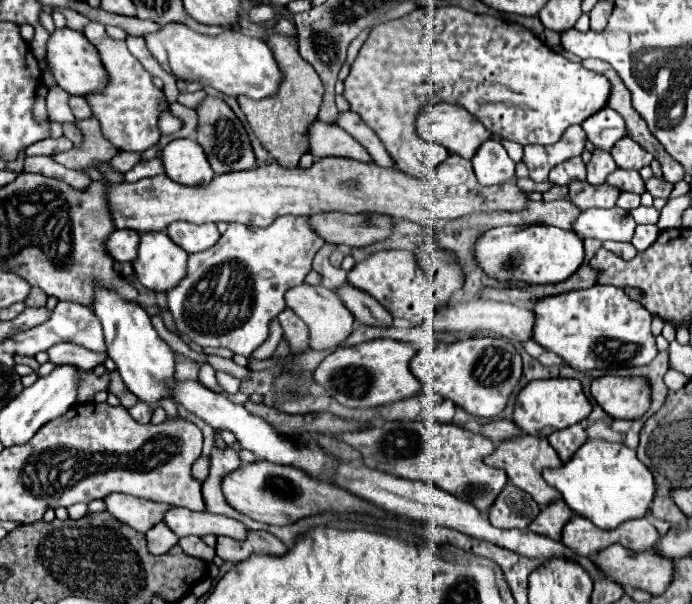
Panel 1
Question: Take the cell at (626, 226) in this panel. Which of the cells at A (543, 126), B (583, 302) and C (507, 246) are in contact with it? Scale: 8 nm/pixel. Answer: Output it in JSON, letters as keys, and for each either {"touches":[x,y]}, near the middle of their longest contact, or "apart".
{"A":"apart","B":"apart","C":{"touches":[576,234]}}

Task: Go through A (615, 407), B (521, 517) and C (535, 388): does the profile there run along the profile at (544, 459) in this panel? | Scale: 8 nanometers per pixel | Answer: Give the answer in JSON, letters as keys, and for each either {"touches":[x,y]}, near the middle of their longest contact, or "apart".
{"A":"apart","B":{"touches":[527,493]},"C":{"touches":[535,435]}}

